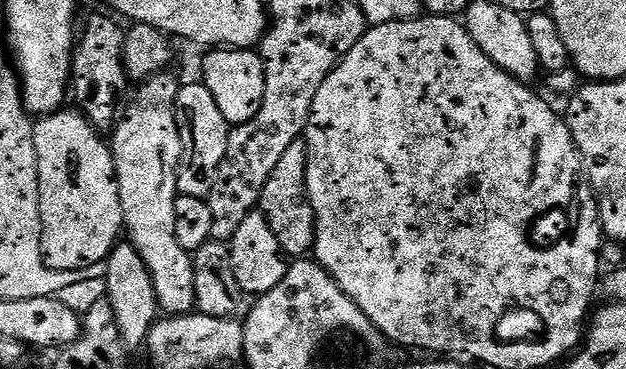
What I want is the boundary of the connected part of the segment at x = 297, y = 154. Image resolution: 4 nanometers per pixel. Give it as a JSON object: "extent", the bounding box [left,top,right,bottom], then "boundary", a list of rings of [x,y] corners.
{"extent":[258,140,315,258],"boundary":[[[295,140],[285,150],[281,162],[273,174],[269,174],[269,182],[265,182],[265,190],[259,199],[258,211],[269,222],[273,234],[277,234],[277,242],[281,242],[281,250],[291,258],[303,258],[315,247],[315,211],[307,197],[307,141]]]}

